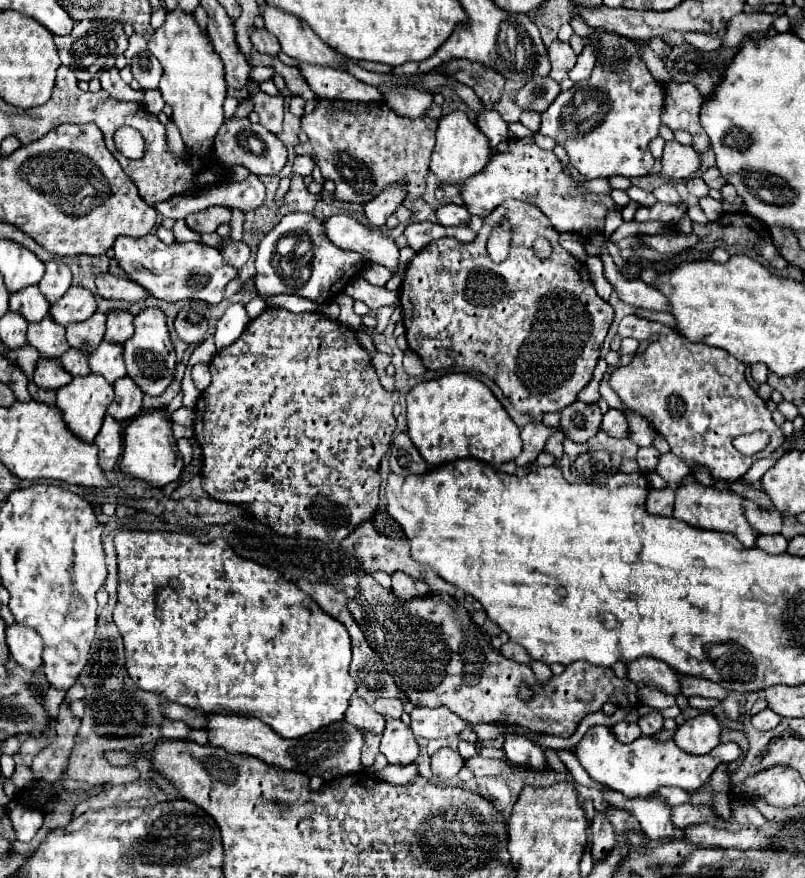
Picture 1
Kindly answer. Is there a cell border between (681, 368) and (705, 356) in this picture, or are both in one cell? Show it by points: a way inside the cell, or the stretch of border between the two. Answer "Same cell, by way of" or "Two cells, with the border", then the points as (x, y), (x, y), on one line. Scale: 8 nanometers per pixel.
Same cell, by way of (694, 365)

